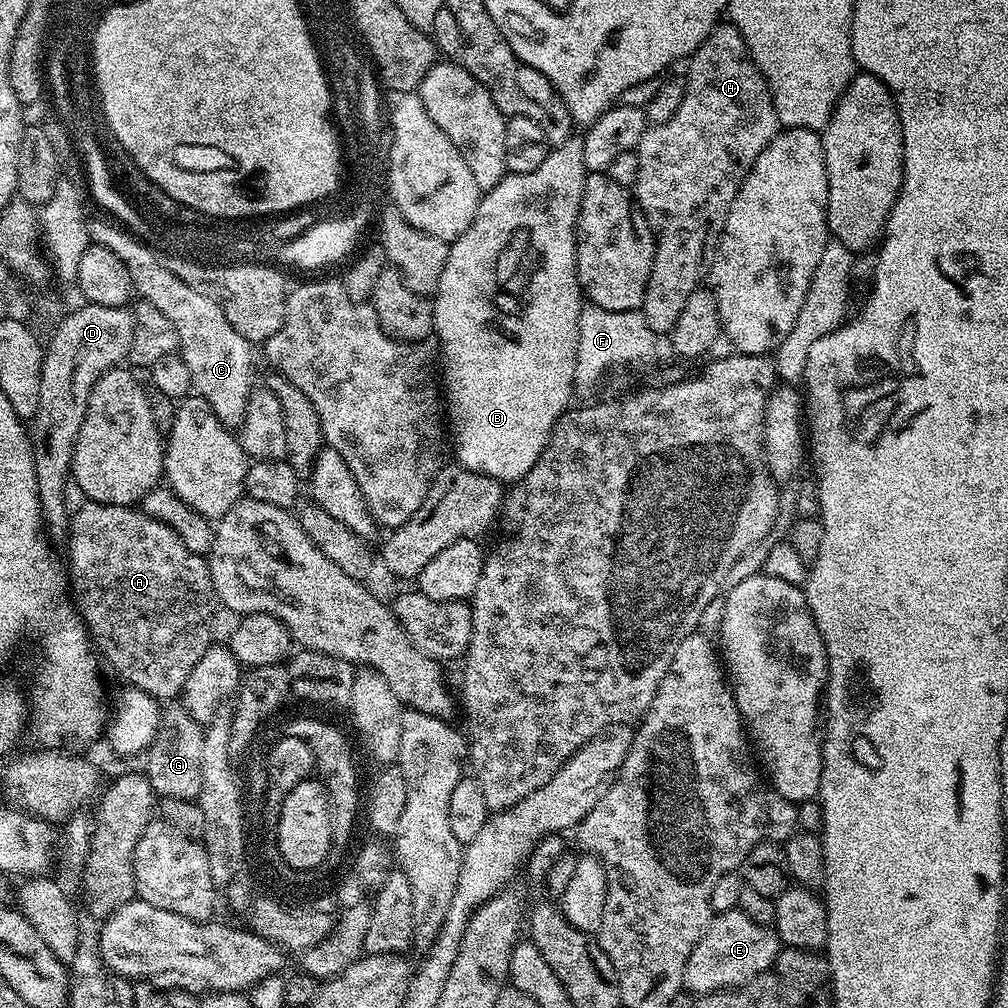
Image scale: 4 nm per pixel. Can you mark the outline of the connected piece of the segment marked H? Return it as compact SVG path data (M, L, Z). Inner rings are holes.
M730 22L717 24L716 29L704 39L704 44L692 53L687 61L686 91L678 114L670 122L653 124L638 142L638 178L634 189L634 204L639 215L646 218L648 228L656 237L656 253L650 270L650 282L644 291L642 311L650 330L657 334L671 333L686 298L707 281L708 271L716 260L720 235L730 206L758 154L766 150L782 125L772 101L772 91L764 80L760 68L748 53L742 34Z

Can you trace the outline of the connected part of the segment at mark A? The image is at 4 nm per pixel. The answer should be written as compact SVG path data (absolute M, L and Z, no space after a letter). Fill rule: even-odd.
M88 500L79 510L71 513L66 537L67 544L66 564L70 569L70 596L75 603L76 611L80 613L81 620L84 621L95 651L103 659L104 656L108 659L109 666L124 679L125 685L150 694L157 702L168 702L164 700L170 699L171 696L179 697L184 691L186 678L190 678L190 670L198 666L198 658L202 658L202 654L206 654L206 650L214 642L214 636L212 636L214 593L207 559L203 556L195 556L186 546L186 542L178 538L174 529L166 526L166 522L158 522L158 518L150 518L139 507L127 504L99 504L93 500Z

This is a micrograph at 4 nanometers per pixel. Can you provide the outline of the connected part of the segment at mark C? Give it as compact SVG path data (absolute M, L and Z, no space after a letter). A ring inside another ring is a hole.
M94 218L94 226L88 226L88 230L94 230L98 244L111 250L126 265L126 270L130 270L135 295L150 302L150 306L158 306L158 310L170 318L180 343L178 355L190 370L195 395L210 402L210 410L218 414L218 422L222 422L222 426L240 429L246 418L246 402L250 402L250 394L257 383L256 360L252 357L253 341L242 338L242 334L230 326L224 307L215 295L195 284L187 284L178 278L178 274L170 274L149 245L132 232L112 224L107 224L104 218Z

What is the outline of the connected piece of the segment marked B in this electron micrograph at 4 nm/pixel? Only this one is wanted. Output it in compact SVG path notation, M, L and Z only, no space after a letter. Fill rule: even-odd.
M573 138L565 144L555 145L549 151L546 162L538 166L538 170L530 170L530 174L513 172L506 175L502 182L498 182L498 186L481 195L474 222L457 240L451 241L446 266L442 270L442 278L432 300L432 327L435 339L440 339L440 360L444 363L442 392L446 397L446 420L450 425L451 443L452 440L456 443L455 463L461 468L469 468L501 482L521 480L530 470L530 466L538 462L542 450L552 437L556 423L560 420L560 415L567 412L573 403L572 392L574 393L576 388L574 366L578 354L578 318L582 307L582 289L576 273L576 219L580 213L584 183L590 175L582 158L582 144L583 139Z

